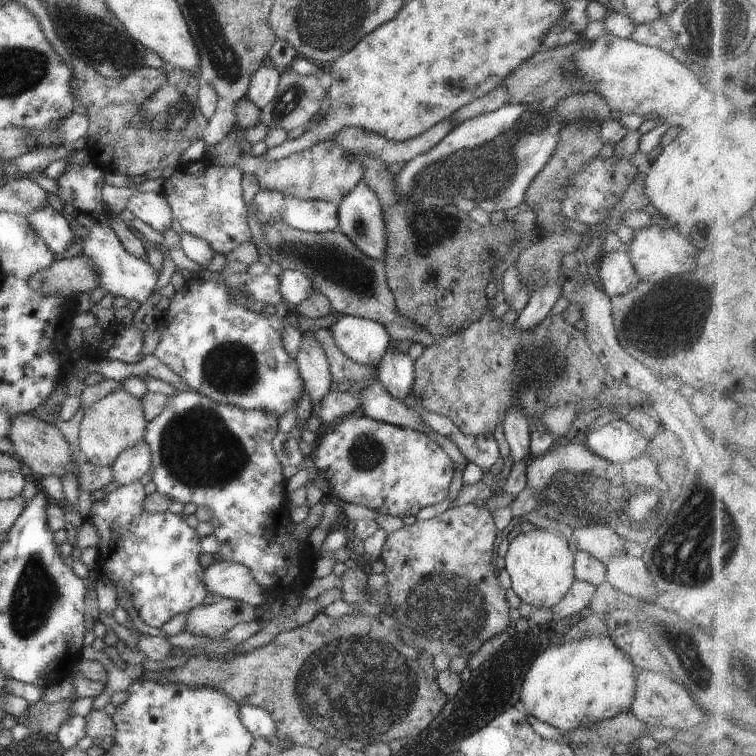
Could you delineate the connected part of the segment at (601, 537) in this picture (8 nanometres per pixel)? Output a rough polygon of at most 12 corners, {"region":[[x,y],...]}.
{"region":[[596,524],[572,533],[578,550],[607,565],[626,553],[625,540]]}

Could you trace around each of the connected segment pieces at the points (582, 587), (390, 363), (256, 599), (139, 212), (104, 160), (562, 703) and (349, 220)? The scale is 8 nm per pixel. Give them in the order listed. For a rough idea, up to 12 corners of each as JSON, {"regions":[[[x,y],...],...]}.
{"regions":[[[576,579],[551,607],[551,620],[576,616],[589,607],[597,588]],[[395,341],[378,366],[379,384],[394,400],[413,394],[415,369]],[[241,563],[208,566],[203,582],[216,598],[265,602],[251,571]],[[136,192],[125,208],[162,234],[175,225],[165,194]],[[74,56],[86,150],[105,174],[181,166],[204,137],[198,76],[124,79]],[[610,637],[548,646],[522,712],[564,733],[631,709]],[[363,180],[337,208],[339,231],[362,255],[387,252],[383,211]]]}

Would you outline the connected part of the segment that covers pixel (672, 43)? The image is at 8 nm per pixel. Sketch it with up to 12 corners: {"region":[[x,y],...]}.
{"region":[[660,18],[638,25],[631,40],[668,53],[678,47]]}

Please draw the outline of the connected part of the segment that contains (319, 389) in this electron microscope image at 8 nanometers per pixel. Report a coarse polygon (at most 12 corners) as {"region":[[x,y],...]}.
{"region":[[304,332],[295,358],[314,405],[331,392],[333,377],[319,343]]}

